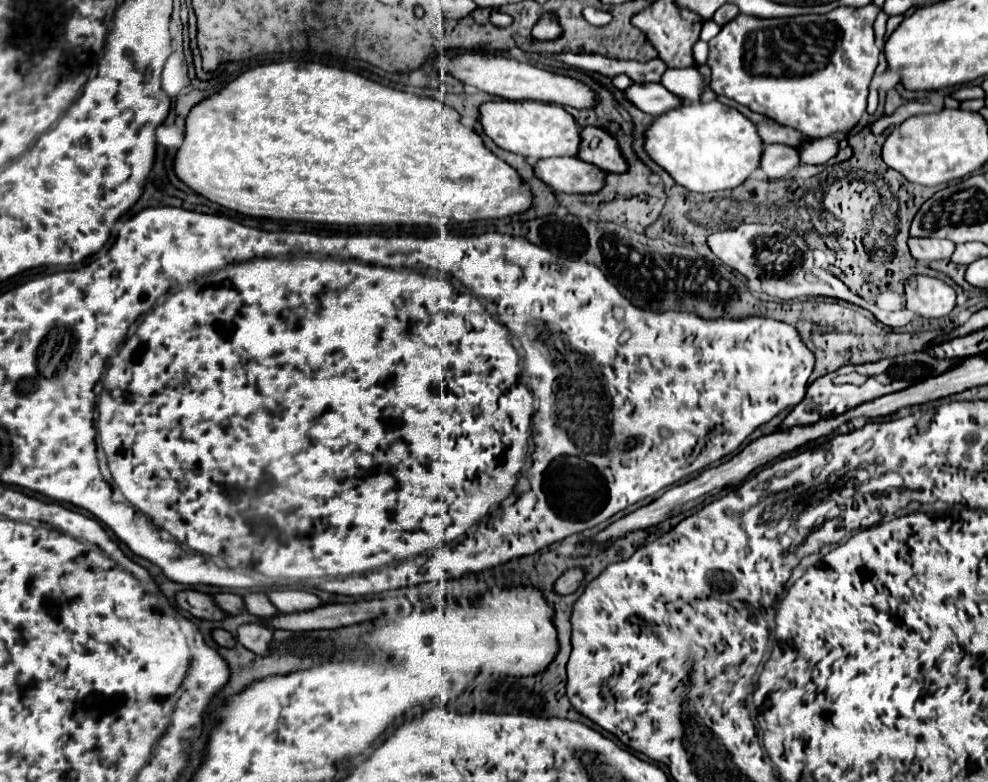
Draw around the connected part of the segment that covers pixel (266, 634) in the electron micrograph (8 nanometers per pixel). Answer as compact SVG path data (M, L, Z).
M245 624L239 628L237 640L257 656L267 656L273 640L273 630L263 624Z

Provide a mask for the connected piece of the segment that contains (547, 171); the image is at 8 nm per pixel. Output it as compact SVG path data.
M577 157L539 160L533 170L549 188L565 194L593 194L605 184L605 172L591 168L591 164L583 164Z

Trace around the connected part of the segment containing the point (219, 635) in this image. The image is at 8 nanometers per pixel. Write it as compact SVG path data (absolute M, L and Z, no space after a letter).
M221 628L213 630L213 640L215 640L219 646L223 646L223 648L233 648L233 646L235 646L233 634L227 632L227 630L221 630Z

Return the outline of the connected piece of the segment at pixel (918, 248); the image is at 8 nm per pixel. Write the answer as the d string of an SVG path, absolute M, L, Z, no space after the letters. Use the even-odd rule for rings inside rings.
M911 238L909 250L915 260L931 262L931 260L943 260L951 258L955 244L951 240L935 240L935 238Z

